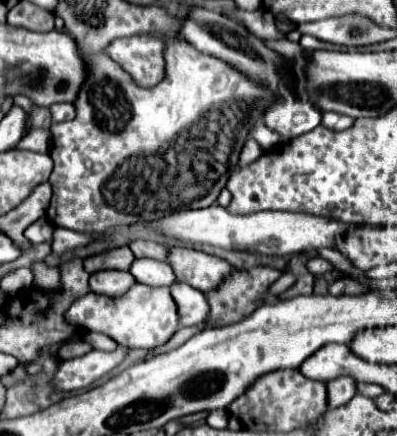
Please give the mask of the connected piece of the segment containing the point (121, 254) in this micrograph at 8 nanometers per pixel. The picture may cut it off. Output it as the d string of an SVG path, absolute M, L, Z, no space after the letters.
M118 246L112 250L106 250L102 254L96 256L88 256L84 260L84 270L86 272L94 272L94 270L102 270L102 268L110 268L110 270L128 270L130 264L134 260L134 254L130 252L128 246Z

